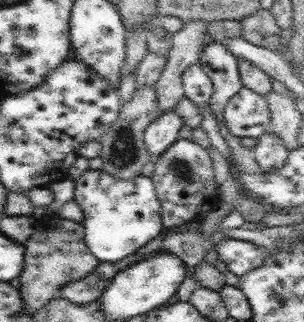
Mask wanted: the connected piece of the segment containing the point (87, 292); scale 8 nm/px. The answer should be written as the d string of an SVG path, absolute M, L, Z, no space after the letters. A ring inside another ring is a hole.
M101 261L86 277L66 283L59 290L58 297L70 300L75 304L90 303L104 294L106 287L110 285L117 273L114 263Z

